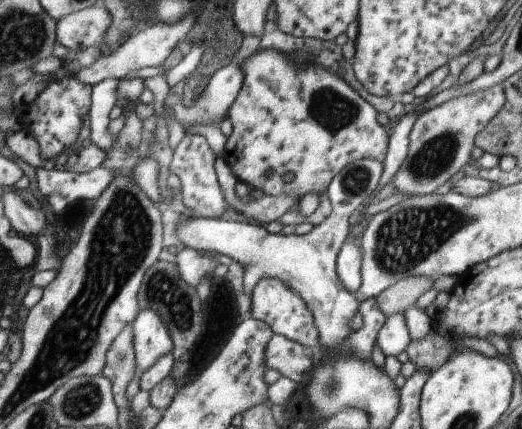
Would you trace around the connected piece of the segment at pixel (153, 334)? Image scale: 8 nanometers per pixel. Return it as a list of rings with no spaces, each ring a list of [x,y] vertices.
[[[140,310],[131,325],[136,369],[126,387],[126,398],[130,401],[140,390],[141,375],[150,369],[162,355],[173,351],[173,341],[169,331],[154,310]]]

